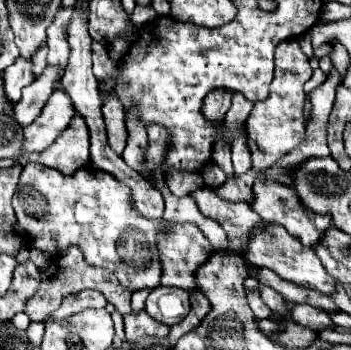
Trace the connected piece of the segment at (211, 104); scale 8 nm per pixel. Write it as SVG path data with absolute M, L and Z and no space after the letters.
M217 88L215 90L215 96L207 96L205 100L203 100L203 116L207 118L207 120L211 120L213 124L219 124L221 120L223 120L223 116L225 116L225 112L229 110L229 106L231 106L231 92L229 90L225 90L225 88Z

